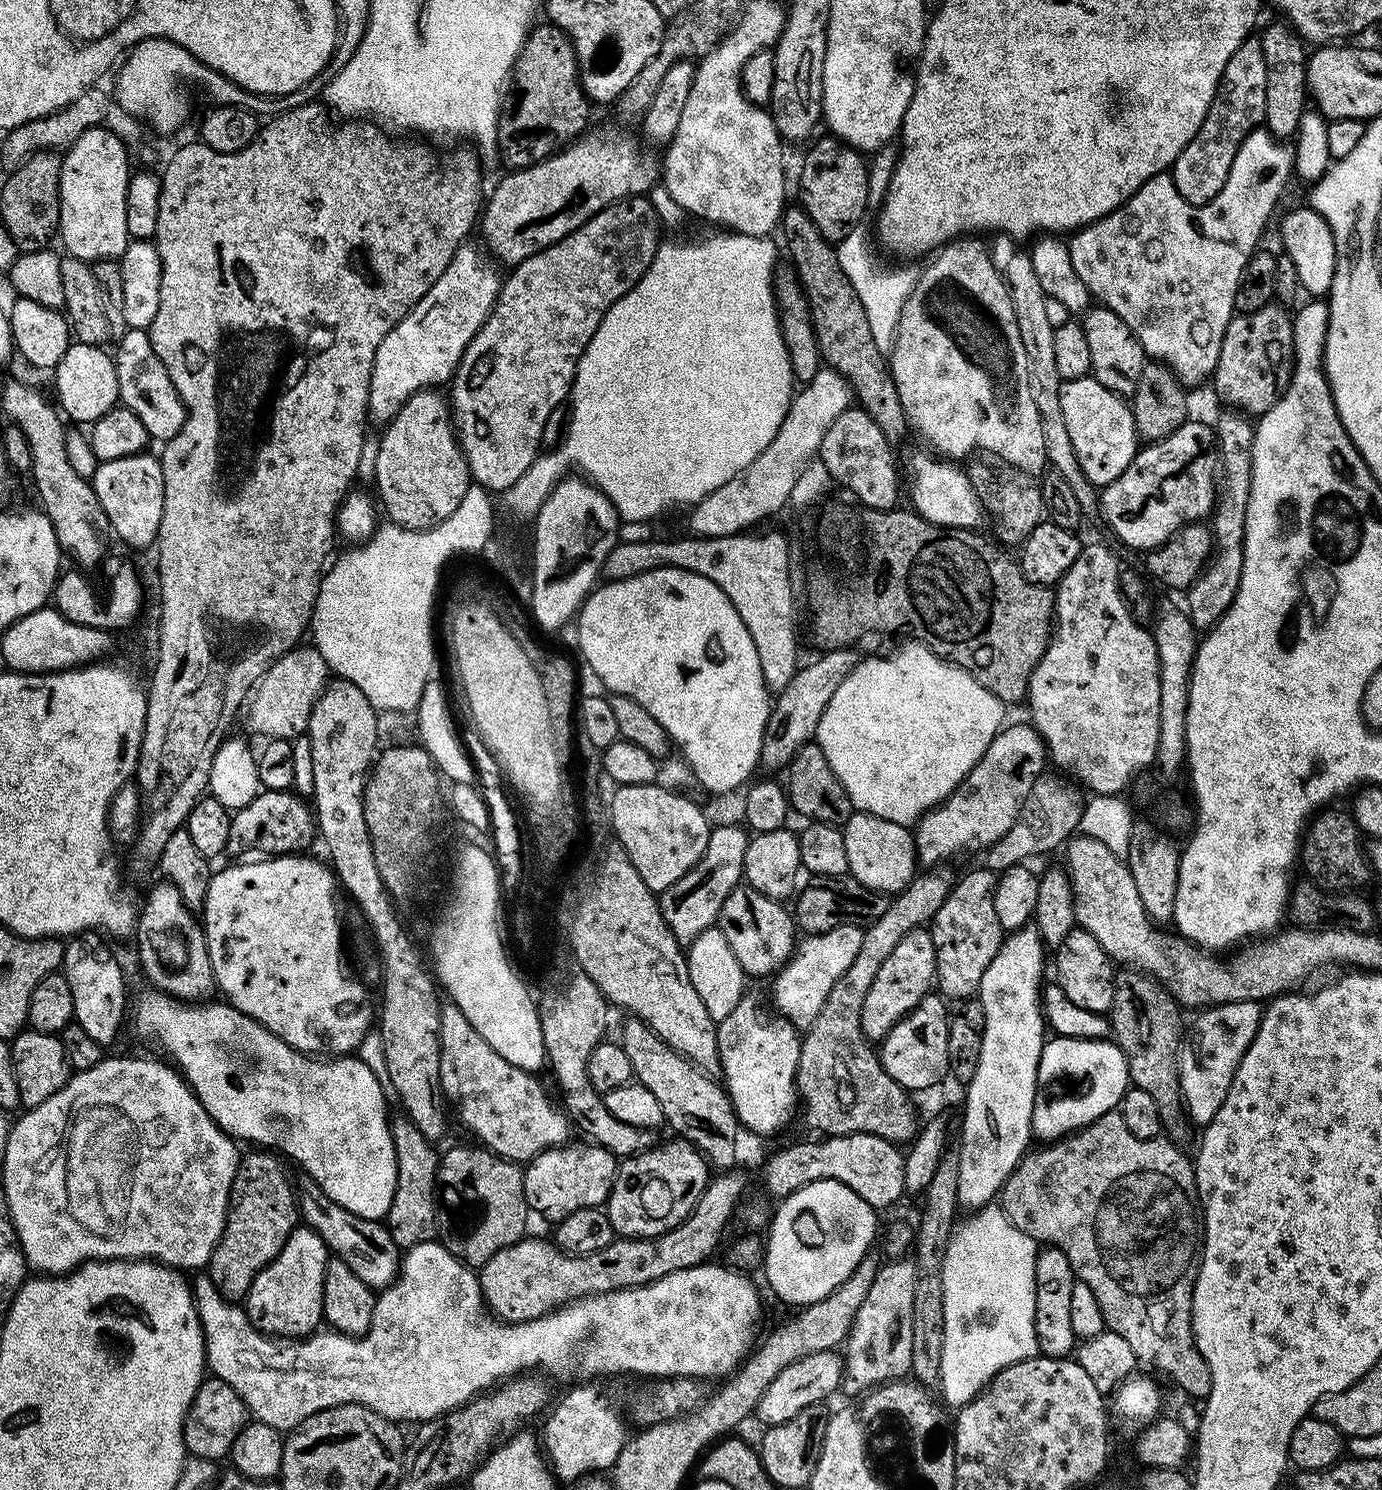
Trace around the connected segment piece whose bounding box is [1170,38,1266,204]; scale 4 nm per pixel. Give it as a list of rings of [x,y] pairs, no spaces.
[[[1249,38],[1230,54],[1226,70],[1216,87],[1210,110],[1194,138],[1178,154],[1170,169],[1170,175],[1178,194],[1191,204],[1208,204],[1216,197],[1218,190],[1226,186],[1230,178],[1230,166],[1244,145],[1244,139],[1264,124],[1266,110],[1266,61],[1259,39]]]

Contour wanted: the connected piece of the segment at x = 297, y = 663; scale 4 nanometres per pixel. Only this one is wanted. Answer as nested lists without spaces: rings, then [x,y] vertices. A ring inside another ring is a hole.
[[[297,645],[261,676],[246,710],[249,728],[264,738],[293,740],[303,735],[308,729],[313,706],[329,680],[330,671],[322,654],[313,645]]]

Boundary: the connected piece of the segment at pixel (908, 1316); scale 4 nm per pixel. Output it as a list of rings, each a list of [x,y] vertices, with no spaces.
[[[915,1259],[888,1260],[882,1264],[842,1345],[843,1391],[859,1397],[885,1384],[903,1381],[911,1373],[914,1354],[914,1290],[918,1287],[919,1277]]]

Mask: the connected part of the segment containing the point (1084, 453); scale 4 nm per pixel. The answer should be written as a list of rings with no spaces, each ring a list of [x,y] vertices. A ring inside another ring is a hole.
[[[1091,375],[1083,376],[1077,380],[1065,380],[1060,386],[1062,398],[1062,415],[1066,418],[1066,431],[1070,433],[1070,442],[1074,442],[1074,454],[1078,454],[1078,462],[1091,484],[1103,486],[1114,482],[1126,466],[1135,458],[1138,451],[1138,437],[1136,423],[1132,417],[1129,401],[1125,397],[1106,390]]]

